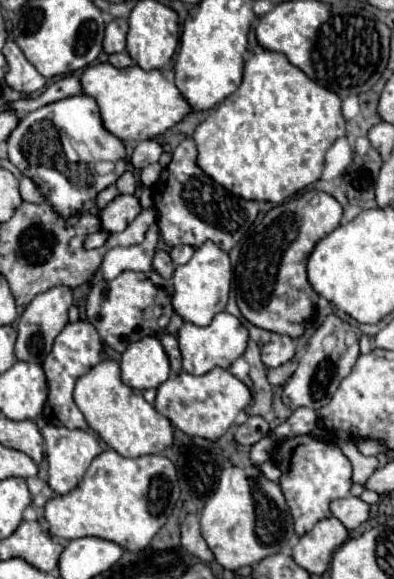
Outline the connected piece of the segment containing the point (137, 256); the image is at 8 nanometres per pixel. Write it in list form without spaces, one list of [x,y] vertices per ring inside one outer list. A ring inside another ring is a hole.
[[[153,224],[141,244],[109,250],[103,258],[103,264],[101,264],[103,280],[113,280],[121,272],[127,272],[127,270],[149,272],[151,260],[153,260],[155,248],[157,248],[157,240],[159,240],[159,228],[157,228],[157,224]]]

